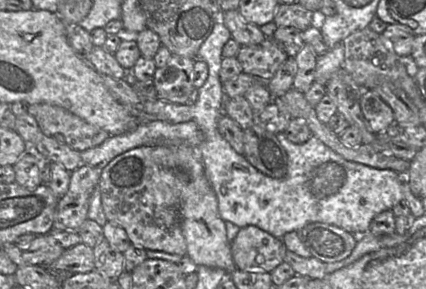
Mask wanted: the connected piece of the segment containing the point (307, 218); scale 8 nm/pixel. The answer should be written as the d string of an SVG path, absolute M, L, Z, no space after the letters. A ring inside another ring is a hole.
M217 20L198 49L196 58L206 62L208 77L198 89L197 101L192 105L192 120L203 134L197 150L205 175L216 194L220 217L224 222L229 221L240 228L256 226L280 240L286 233L299 231L313 222L331 224L356 236L368 232L377 214L390 210L404 198L403 175L391 169L348 161L314 135L302 144L295 144L279 132L276 134L277 139L287 153L287 174L276 179L258 171L219 133L217 123L224 114L225 106L219 71L222 48L230 38L229 30L221 20Z

